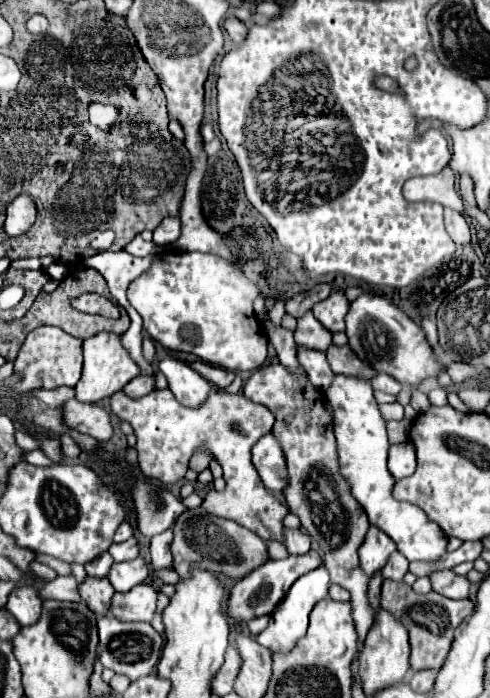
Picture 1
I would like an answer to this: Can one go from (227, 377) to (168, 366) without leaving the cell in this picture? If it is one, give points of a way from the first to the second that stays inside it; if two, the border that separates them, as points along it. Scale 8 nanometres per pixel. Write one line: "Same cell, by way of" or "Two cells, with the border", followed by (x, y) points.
Two cells, with the border (191, 365), (191, 367), (194, 370), (197, 370), (208, 382), (211, 382), (211, 385), (213, 385), (213, 387)

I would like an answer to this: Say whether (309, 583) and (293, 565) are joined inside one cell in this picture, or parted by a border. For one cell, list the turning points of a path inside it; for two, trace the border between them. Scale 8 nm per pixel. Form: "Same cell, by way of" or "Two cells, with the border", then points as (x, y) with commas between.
Two cells, with the border (270, 615), (290, 591), (294, 582), (300, 579), (300, 576), (323, 565)

